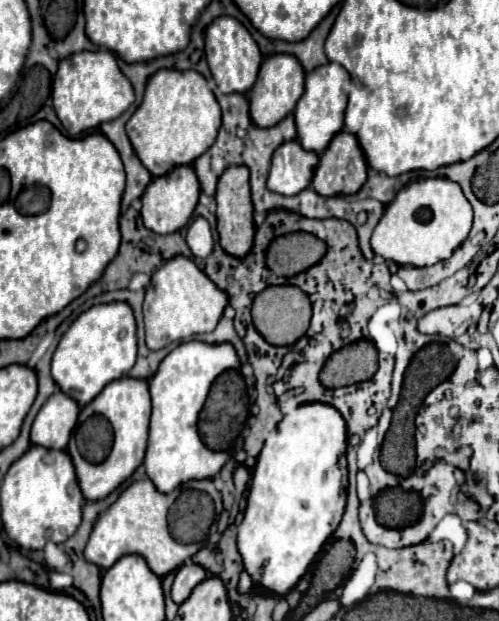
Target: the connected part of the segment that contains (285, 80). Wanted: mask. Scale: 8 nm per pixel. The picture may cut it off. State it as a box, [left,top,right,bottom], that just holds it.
[248,53,304,127]

